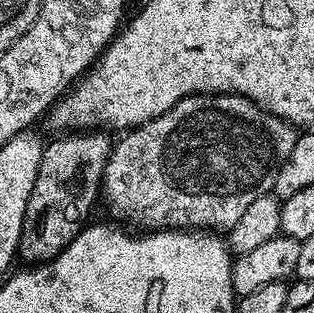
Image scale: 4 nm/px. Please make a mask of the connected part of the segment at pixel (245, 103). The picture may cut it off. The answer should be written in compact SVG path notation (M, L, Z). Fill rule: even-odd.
M194 94L185 100L181 100L177 104L173 104L173 108L169 108L169 112L165 112L161 116L157 116L153 120L149 120L143 126L137 126L134 130L126 131L122 135L120 142L116 141L111 147L111 155L107 158L105 164L105 172L103 173L103 181L101 183L101 198L107 201L107 206L119 218L124 218L127 222L132 222L135 227L142 228L147 232L156 230L205 230L208 232L227 232L233 224L237 224L237 220L241 220L241 216L245 214L249 208L249 204L253 204L253 200L257 200L263 194L268 193L269 183L274 179L276 170L289 156L289 152L293 152L293 144L297 137L296 127L290 122L283 122L277 116L267 114L260 106L253 104L247 98L242 98L239 94Z

